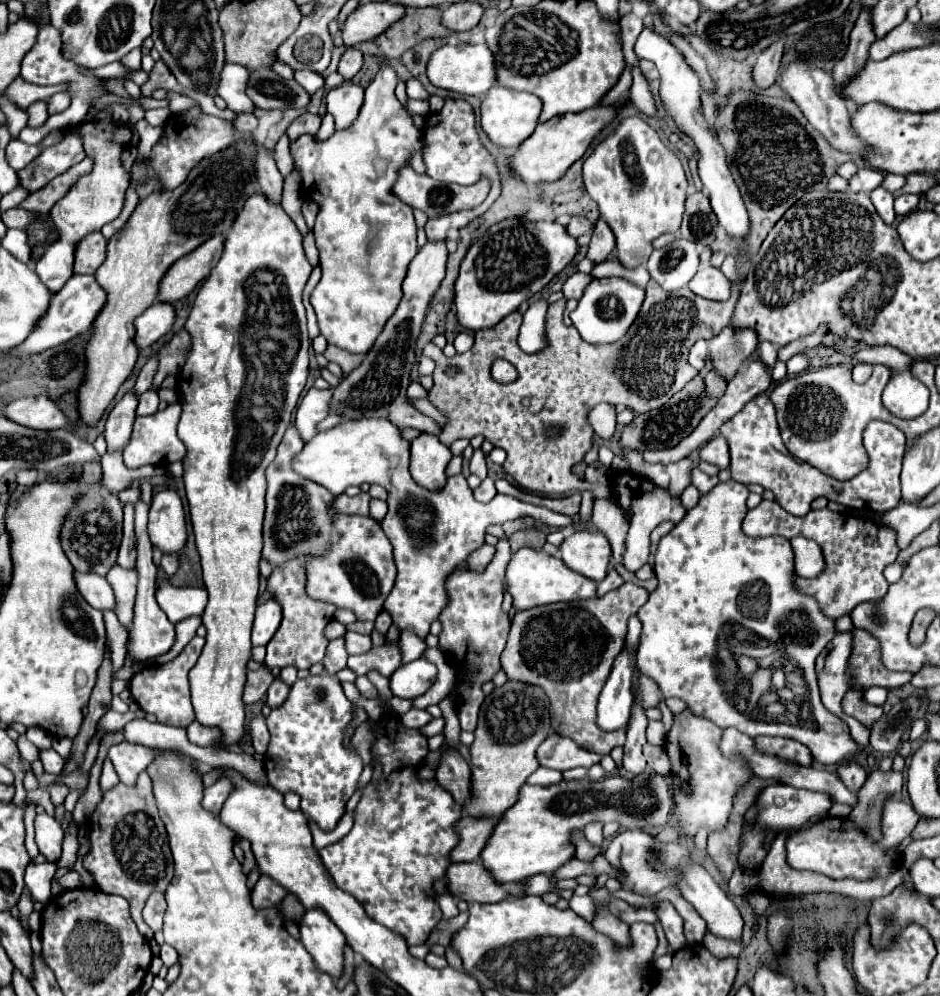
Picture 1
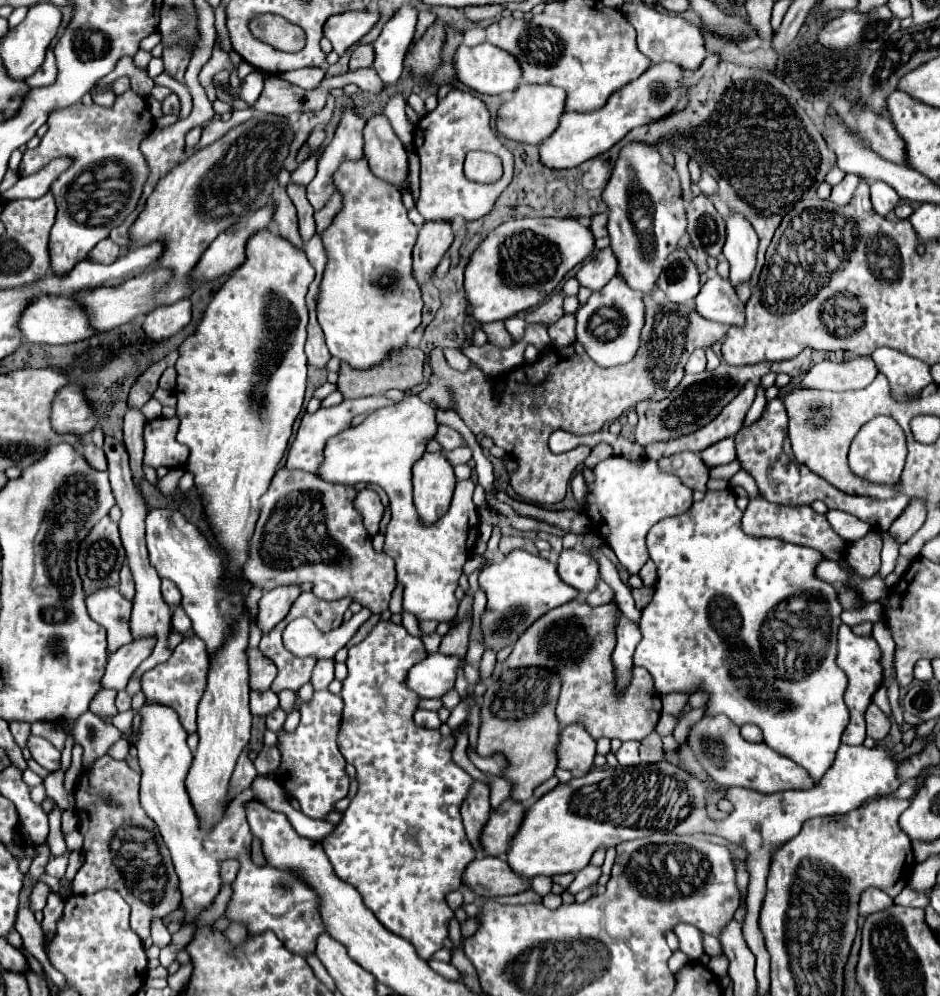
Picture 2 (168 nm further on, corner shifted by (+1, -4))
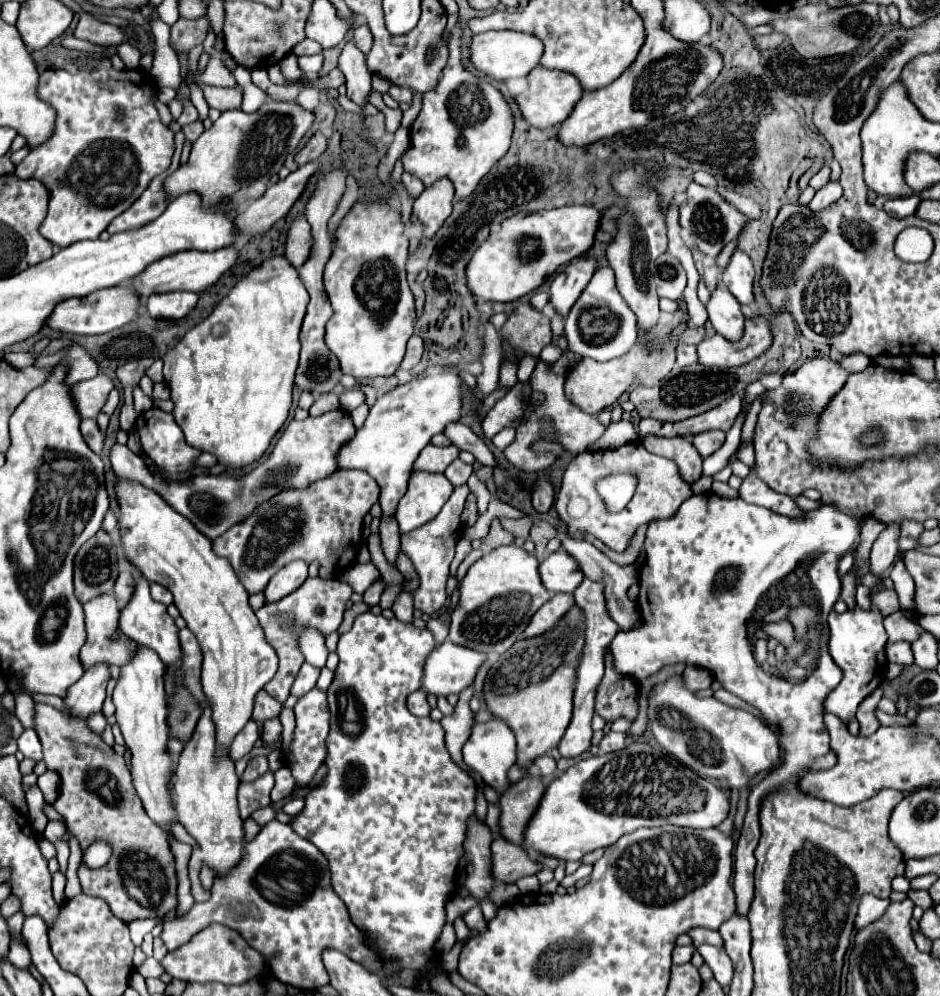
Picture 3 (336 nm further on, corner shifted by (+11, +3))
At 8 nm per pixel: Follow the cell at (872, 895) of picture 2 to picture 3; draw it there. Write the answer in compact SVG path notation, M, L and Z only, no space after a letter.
M866 894L860 902L860 908L858 908L858 916L856 916L856 930L864 928L864 926L870 926L872 922L876 922L888 908L890 900L882 900L882 898L876 898L872 894Z

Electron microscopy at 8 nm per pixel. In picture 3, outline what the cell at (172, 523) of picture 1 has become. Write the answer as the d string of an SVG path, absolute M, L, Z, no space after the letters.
M116 480L114 490L116 490L118 506L120 506L118 528L120 528L124 558L132 566L136 566L148 582L158 582L172 592L174 604L180 610L180 616L186 620L188 628L196 634L202 646L202 652L204 652L202 690L212 710L212 722L216 726L218 756L228 756L234 736L252 718L256 694L274 678L278 668L278 656L274 648L266 642L262 626L258 624L256 614L252 612L248 604L248 592L244 592L244 586L236 580L236 574L232 572L232 566L228 564L228 560L214 554L212 542L204 534L200 534L182 514L178 514L158 492L152 492L140 482Z

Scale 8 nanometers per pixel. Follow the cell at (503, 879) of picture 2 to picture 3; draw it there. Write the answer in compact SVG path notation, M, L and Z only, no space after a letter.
M496 838L492 842L492 872L498 882L514 884L524 876L532 876L542 870L542 864L528 858L522 846L508 842L506 838Z

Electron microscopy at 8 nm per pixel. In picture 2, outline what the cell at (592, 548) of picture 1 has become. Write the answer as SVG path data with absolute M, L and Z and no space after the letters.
M564 549L558 557L558 575L580 593L590 593L600 579L598 561L584 549Z

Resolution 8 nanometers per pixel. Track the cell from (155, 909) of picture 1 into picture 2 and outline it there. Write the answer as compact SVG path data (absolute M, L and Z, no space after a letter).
M158 917L152 919L150 931L152 931L152 941L154 941L154 945L164 947L166 943L170 943L170 933L168 933L168 929L166 929L166 925L164 925L162 919L158 919Z

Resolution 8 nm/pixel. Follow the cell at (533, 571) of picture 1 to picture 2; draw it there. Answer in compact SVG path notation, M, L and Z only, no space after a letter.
M512 551L504 557L502 563L492 563L480 571L480 587L486 591L488 605L482 615L484 643L488 649L500 651L504 645L514 645L516 639L542 617L546 611L564 605L572 599L578 599L578 591L566 583L556 573L556 565L528 551Z

